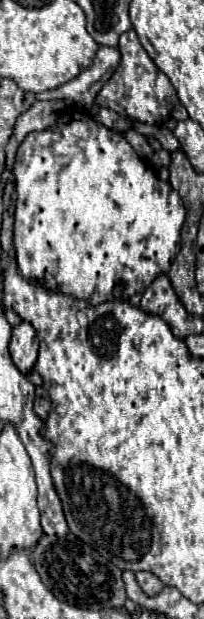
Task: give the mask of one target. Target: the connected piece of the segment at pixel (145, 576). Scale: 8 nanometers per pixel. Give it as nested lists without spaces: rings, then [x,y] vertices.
[[[141,571],[141,573],[135,573],[137,577],[137,583],[141,585],[141,589],[149,595],[149,597],[155,597],[163,591],[163,583],[159,581],[159,577],[155,577],[153,573],[147,573],[147,571]]]

